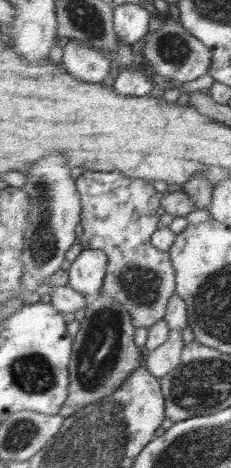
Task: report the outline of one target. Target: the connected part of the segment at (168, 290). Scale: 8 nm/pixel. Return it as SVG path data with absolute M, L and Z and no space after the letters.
M87 169L76 181L84 205L84 249L103 249L110 257L102 294L120 301L132 313L137 327L158 324L168 314L171 297L178 293L174 258L154 244L154 235L160 230L162 203L169 191L157 191L153 181L119 171L101 173Z

